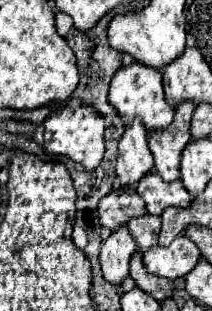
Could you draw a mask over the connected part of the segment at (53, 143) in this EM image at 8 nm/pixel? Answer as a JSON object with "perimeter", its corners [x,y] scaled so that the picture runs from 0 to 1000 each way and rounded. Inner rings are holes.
{"perimeter":[[[307,331],[307,338],[259,344],[241,357],[241,370],[203,389],[203,402],[212,402],[212,453],[203,453],[212,486],[231,498],[307,498],[420,550],[448,543],[495,492],[495,466],[486,466],[495,395],[486,395],[486,370],[467,370],[439,350],[448,344],[410,344],[401,331]]]}

